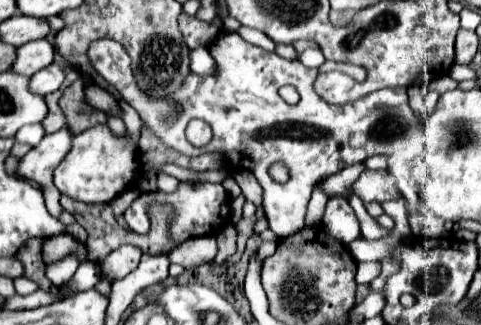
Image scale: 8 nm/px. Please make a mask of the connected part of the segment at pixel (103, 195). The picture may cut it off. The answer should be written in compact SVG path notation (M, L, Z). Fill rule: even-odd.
M104 124L88 128L72 138L70 152L54 170L54 186L60 194L78 202L108 204L138 180L138 170L134 170L134 150L136 146L128 132L124 136L116 136Z

